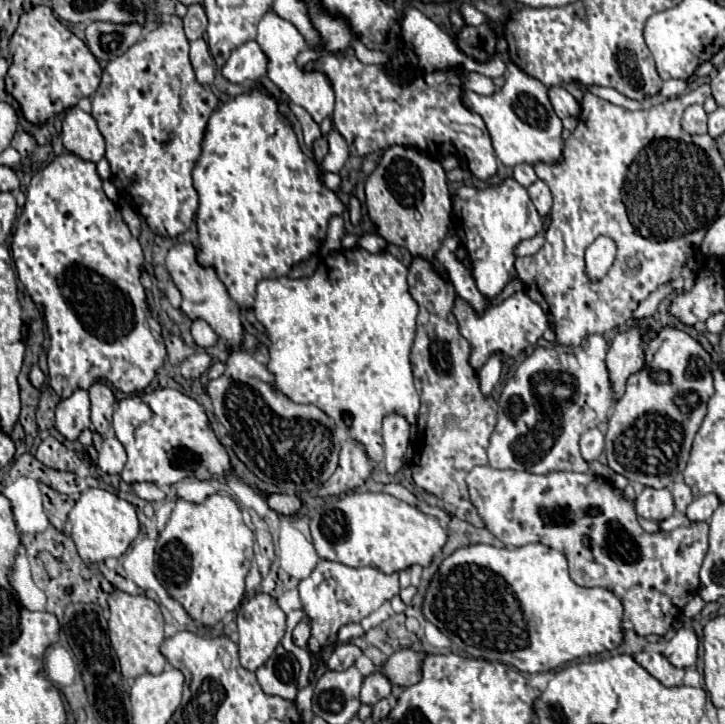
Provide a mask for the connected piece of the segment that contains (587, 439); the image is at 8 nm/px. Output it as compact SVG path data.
M598 428L586 430L580 436L580 452L582 452L582 456L584 456L586 462L598 460L598 456L602 454L602 450L604 450L604 434Z

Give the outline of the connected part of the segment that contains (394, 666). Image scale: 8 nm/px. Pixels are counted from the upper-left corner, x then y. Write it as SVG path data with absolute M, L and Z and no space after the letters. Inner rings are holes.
M410 648L398 650L386 660L382 672L392 684L412 686L422 678L422 658L426 658L426 652L414 652Z

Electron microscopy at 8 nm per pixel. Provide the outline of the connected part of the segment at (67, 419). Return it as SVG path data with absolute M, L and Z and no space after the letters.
M76 390L56 406L56 430L66 440L76 440L90 426L90 400L86 390Z

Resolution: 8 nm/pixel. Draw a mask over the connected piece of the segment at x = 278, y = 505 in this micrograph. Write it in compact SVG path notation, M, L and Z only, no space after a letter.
M270 494L266 502L274 512L284 514L284 516L290 516L300 508L300 498L298 496L288 496L288 494Z

